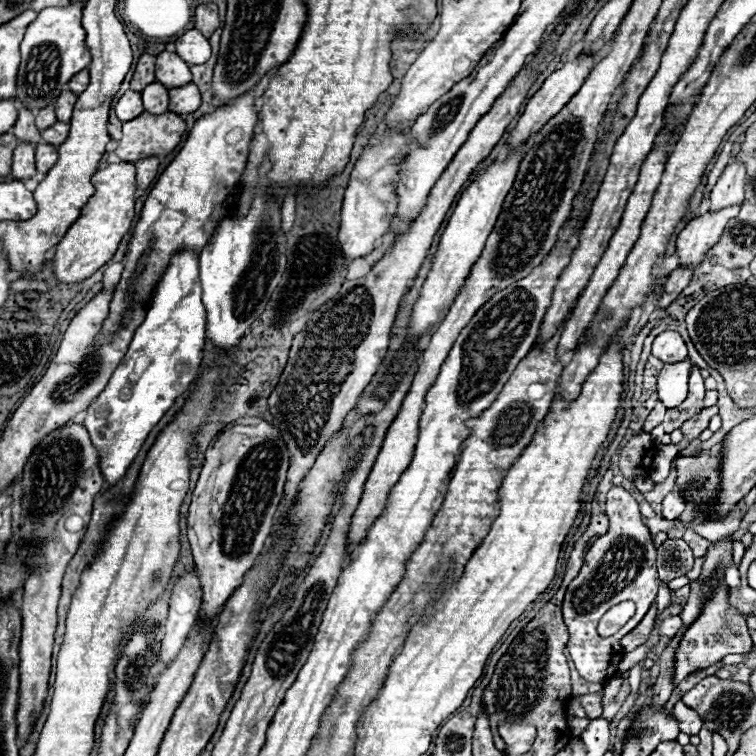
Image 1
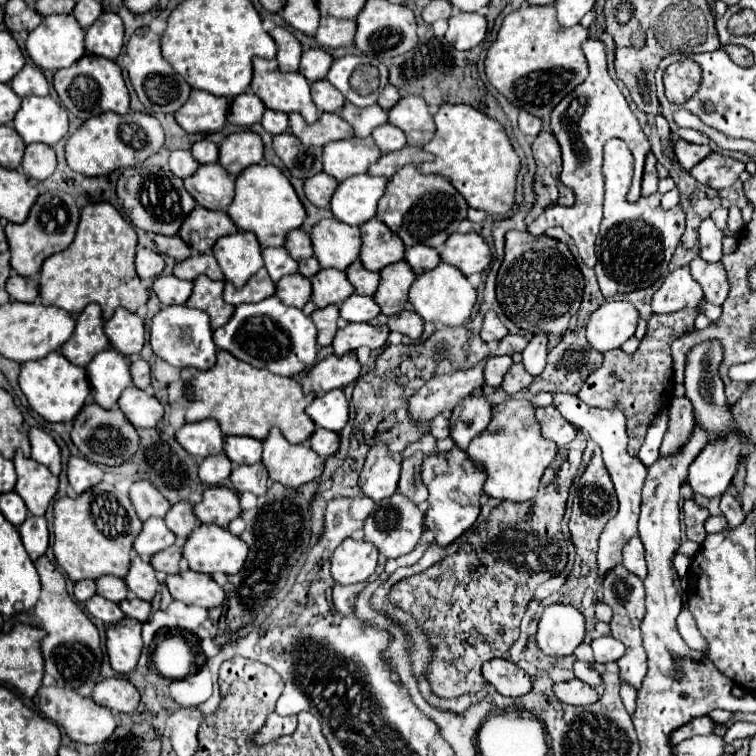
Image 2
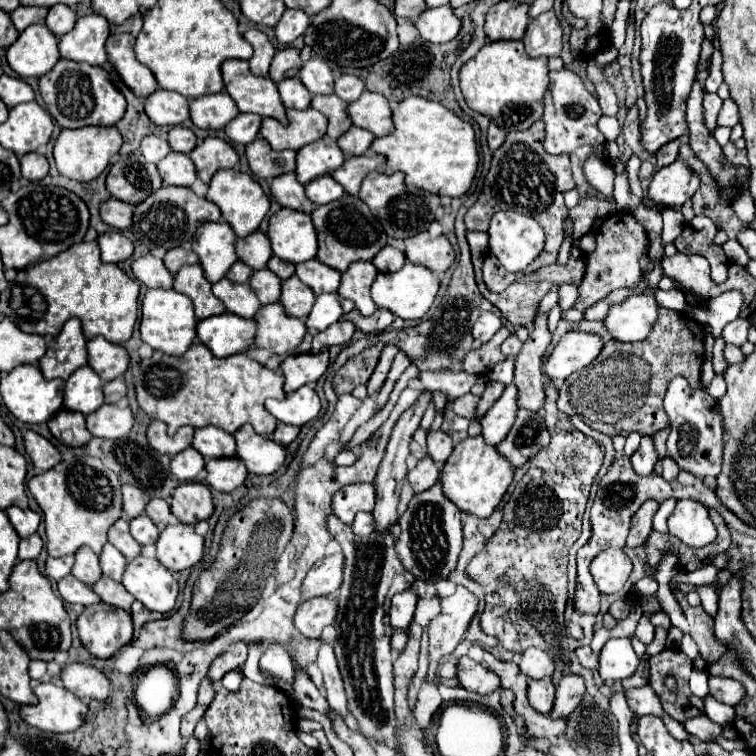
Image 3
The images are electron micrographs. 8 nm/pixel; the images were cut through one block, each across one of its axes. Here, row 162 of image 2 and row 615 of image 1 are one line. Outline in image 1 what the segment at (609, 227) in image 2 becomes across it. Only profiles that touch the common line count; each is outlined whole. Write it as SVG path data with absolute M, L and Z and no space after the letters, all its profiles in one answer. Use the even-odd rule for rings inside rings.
M632 601L620 602L616 606L612 606L600 620L598 624L598 634L600 636L612 636L614 632L618 632L636 612L636 604Z

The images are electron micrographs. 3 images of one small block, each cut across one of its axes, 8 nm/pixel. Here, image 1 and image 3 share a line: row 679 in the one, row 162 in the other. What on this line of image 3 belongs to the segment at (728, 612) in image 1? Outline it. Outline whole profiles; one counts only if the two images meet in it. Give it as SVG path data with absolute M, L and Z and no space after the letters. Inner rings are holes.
M676 160L670 166L660 168L648 188L648 206L682 206L694 196L700 186L700 176L686 166L682 160Z

